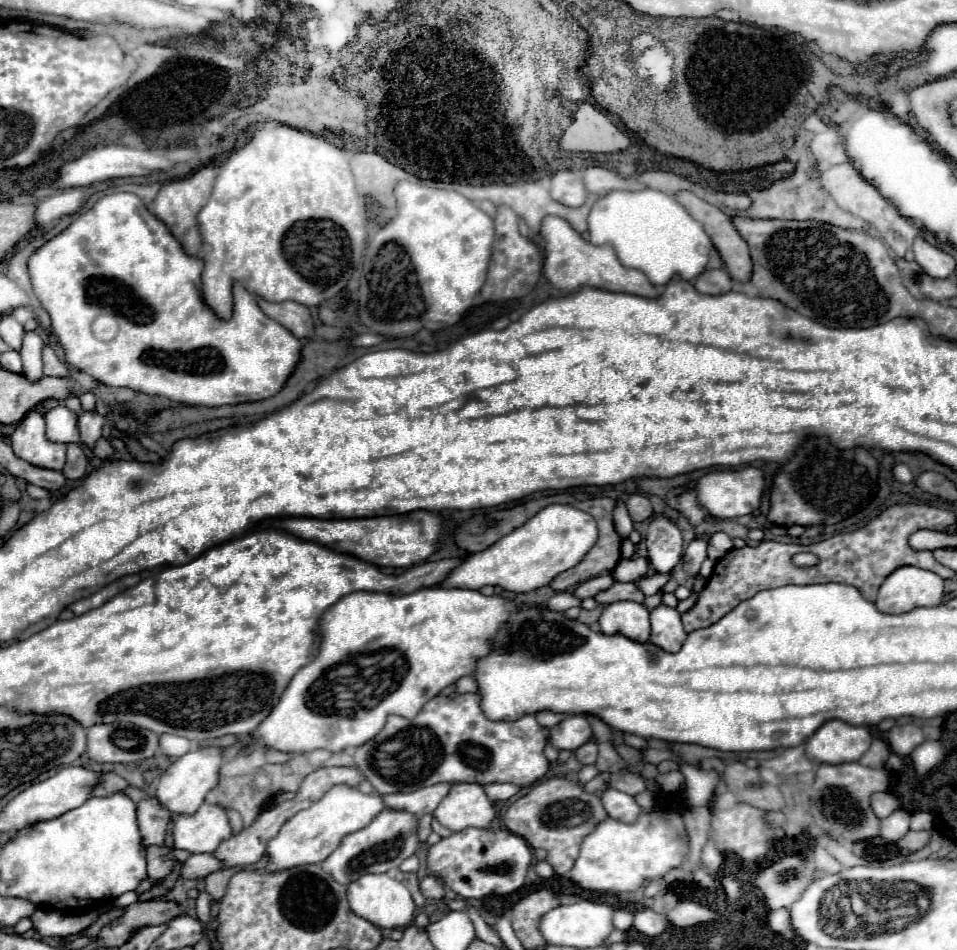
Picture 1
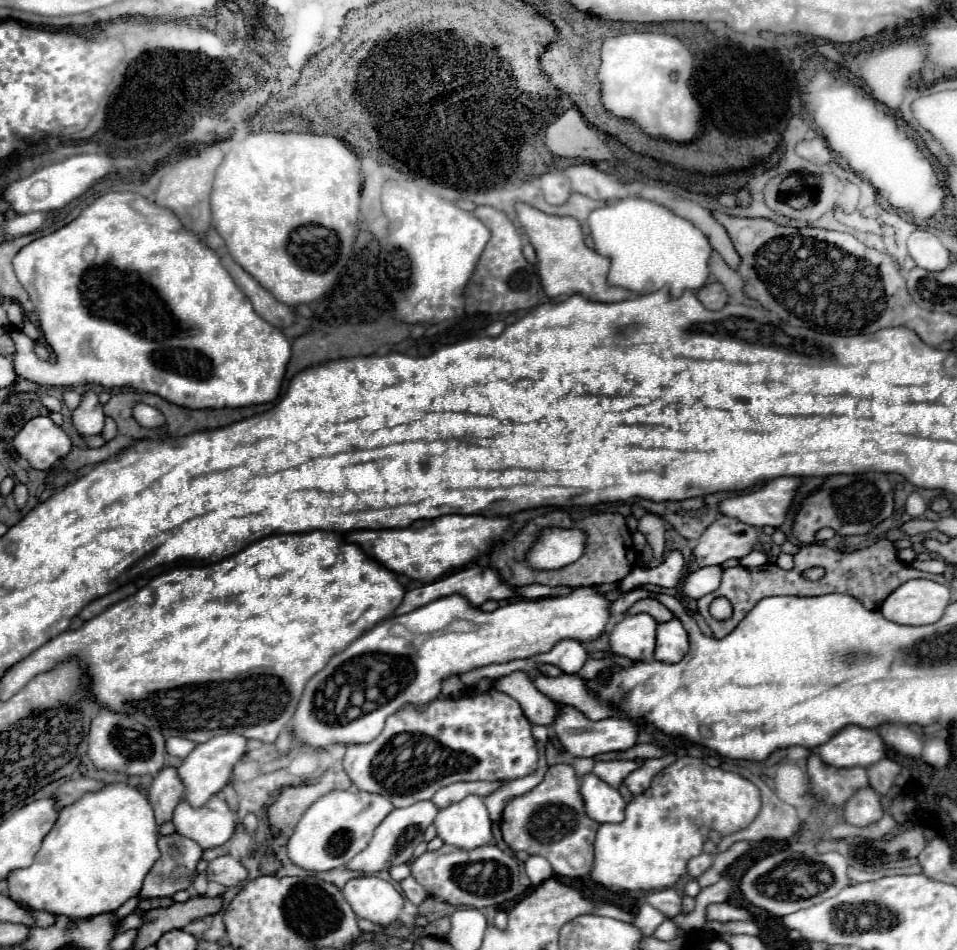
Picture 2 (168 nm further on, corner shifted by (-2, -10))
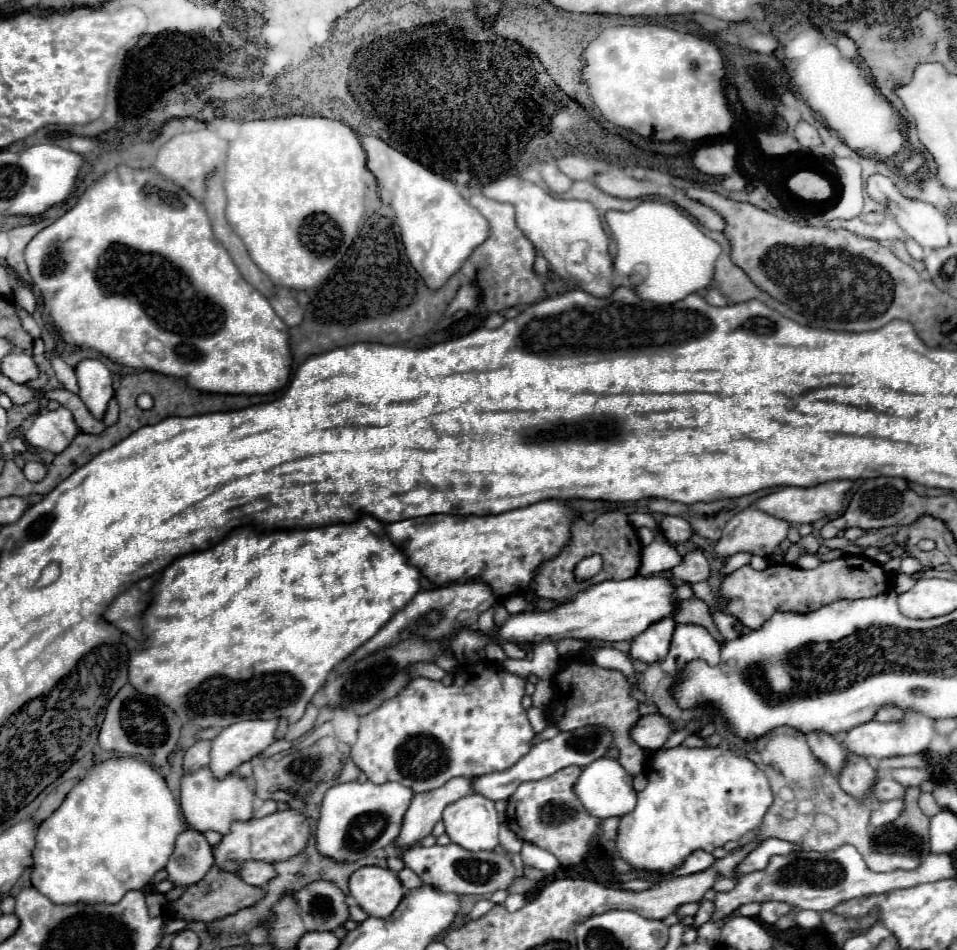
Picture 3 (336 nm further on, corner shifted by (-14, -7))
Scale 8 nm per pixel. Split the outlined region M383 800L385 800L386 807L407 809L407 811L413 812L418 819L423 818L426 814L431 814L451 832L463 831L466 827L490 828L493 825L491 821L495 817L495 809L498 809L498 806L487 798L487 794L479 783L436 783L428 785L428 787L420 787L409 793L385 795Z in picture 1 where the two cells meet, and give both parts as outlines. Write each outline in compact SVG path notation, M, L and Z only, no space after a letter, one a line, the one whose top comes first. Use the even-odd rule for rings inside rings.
M436 783L428 787L420 787L416 791L409 793L396 793L383 796L386 807L392 809L407 809L413 812L418 819L423 818L426 814L435 812L439 803L449 794L452 783Z
M460 782L452 784L432 816L451 832L458 832L466 827L492 827L495 809L498 806L487 798L479 783Z

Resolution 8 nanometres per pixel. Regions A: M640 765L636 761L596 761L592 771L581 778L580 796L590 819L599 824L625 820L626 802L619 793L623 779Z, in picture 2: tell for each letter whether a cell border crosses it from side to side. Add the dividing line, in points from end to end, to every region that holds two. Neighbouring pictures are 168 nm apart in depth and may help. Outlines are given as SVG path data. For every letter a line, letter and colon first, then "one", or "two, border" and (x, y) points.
A: two, border (591, 772), (605, 781), (618, 789)

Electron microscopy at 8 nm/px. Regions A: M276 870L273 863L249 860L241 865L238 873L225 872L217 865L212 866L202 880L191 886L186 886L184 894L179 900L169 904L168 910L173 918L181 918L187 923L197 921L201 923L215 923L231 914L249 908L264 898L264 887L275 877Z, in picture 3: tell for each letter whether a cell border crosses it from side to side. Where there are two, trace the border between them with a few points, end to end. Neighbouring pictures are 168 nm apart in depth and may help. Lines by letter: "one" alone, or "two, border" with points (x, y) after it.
A: two, border (238, 873), (248, 883), (263, 887)

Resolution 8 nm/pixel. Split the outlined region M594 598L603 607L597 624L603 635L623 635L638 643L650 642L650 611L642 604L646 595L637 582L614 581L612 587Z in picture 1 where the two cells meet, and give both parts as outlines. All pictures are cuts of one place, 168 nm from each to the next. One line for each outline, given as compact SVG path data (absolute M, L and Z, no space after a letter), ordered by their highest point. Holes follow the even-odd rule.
M614 581L612 587L603 592L599 592L594 598L600 606L604 607L616 601L635 601L637 603L643 603L646 595L643 594L641 588L637 586L637 582L625 583Z
M635 601L610 603L602 608L597 629L603 635L623 635L638 643L650 642L650 611Z

